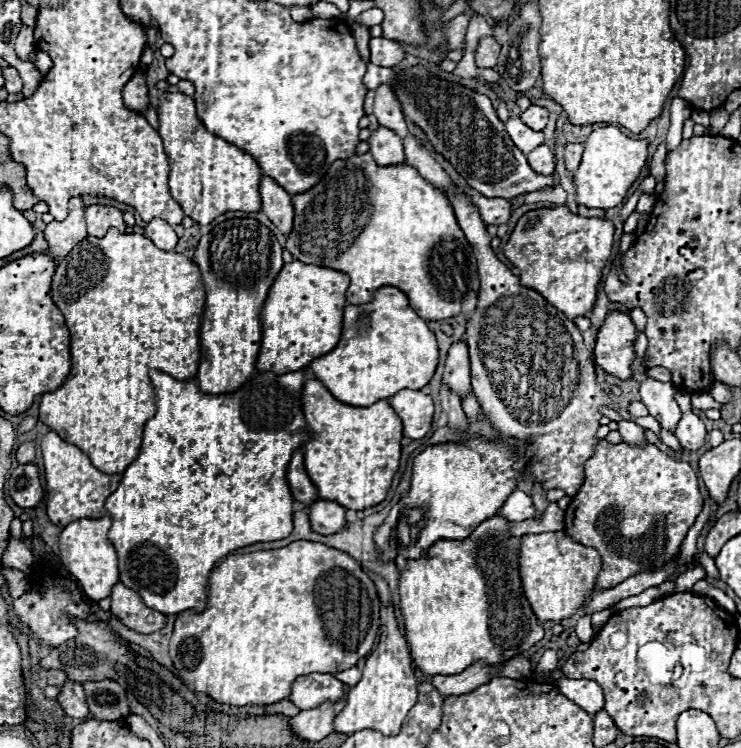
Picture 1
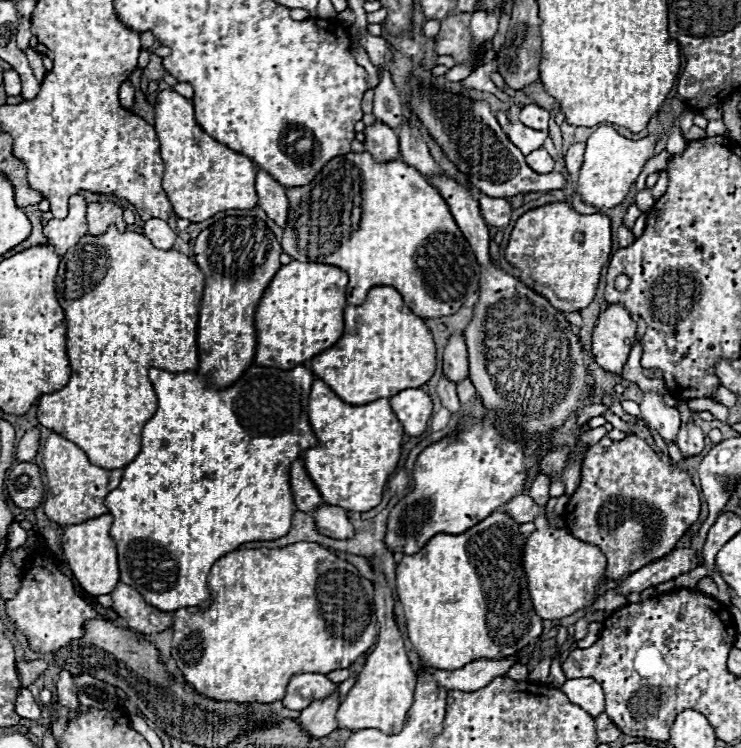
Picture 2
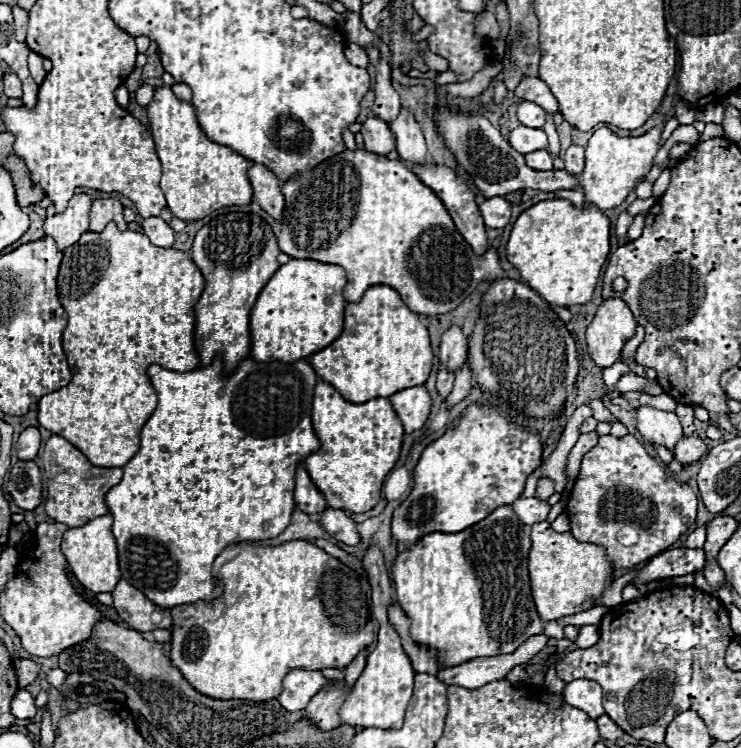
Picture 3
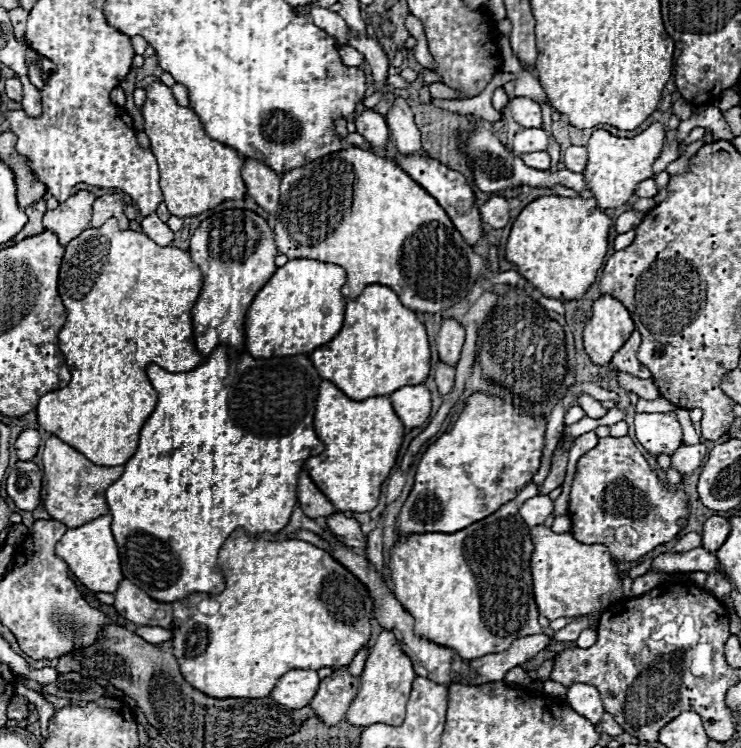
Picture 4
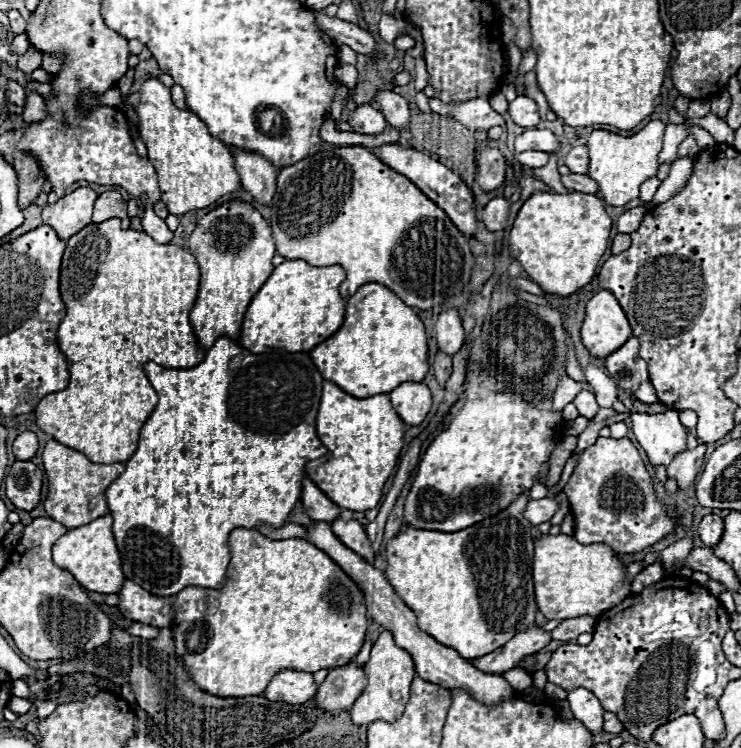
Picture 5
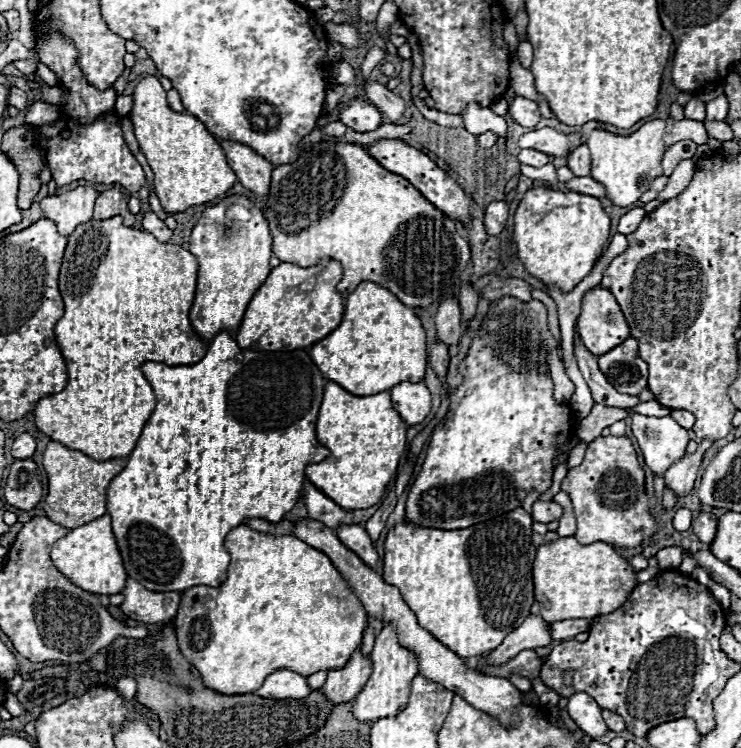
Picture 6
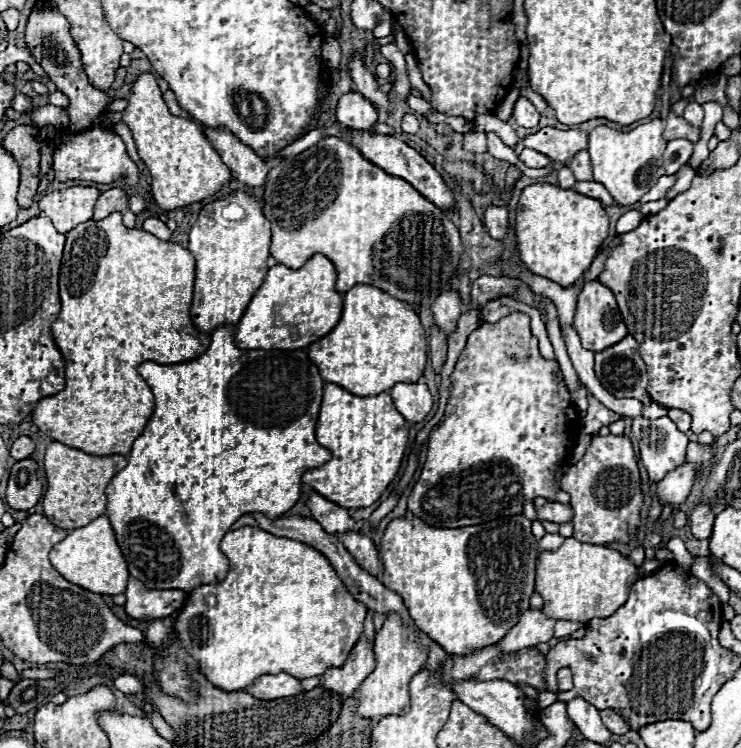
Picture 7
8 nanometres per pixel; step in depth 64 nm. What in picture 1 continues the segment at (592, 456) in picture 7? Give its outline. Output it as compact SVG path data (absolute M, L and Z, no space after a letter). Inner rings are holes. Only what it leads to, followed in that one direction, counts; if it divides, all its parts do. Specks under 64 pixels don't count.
M602 440L596 446L596 454L586 462L586 480L580 492L572 498L566 508L564 532L574 542L582 546L596 548L602 556L602 570L596 578L594 590L614 588L630 576L640 572L660 570L664 564L672 562L680 554L680 544L684 542L696 516L702 512L702 494L698 490L696 472L688 462L676 460L674 456L658 450L656 446L628 446L628 444L608 444Z

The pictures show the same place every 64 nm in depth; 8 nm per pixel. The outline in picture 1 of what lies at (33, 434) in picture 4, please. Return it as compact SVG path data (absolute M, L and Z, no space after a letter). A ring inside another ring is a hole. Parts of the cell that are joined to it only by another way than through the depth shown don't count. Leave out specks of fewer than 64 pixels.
M24 442L24 444L18 446L18 450L16 450L16 460L18 460L20 464L30 464L30 462L34 460L34 456L36 456L36 448L34 448L34 444L30 444L30 442Z

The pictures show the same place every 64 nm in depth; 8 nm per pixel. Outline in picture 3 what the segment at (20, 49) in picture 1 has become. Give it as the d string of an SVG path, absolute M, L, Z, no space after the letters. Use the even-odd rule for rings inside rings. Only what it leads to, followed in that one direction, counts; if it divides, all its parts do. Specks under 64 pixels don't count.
M14 6L12 8L12 14L14 14L14 22L16 22L16 40L18 42L26 42L26 26L28 26L28 12Z

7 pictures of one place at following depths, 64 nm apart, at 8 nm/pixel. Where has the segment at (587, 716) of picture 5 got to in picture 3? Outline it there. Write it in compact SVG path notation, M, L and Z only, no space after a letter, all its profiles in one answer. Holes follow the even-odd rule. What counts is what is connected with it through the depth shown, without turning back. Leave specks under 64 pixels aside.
M572 680L564 688L564 700L580 710L584 710L590 718L598 718L604 714L602 708L602 688L592 680Z

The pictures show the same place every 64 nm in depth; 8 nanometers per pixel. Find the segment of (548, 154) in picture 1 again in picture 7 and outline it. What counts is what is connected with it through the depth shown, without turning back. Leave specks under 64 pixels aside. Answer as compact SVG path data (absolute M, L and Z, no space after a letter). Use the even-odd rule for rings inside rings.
M524 148L518 158L520 158L528 168L544 168L544 166L548 166L548 164L552 162L548 156L544 156L544 154L536 152L536 150L530 150L530 148Z

